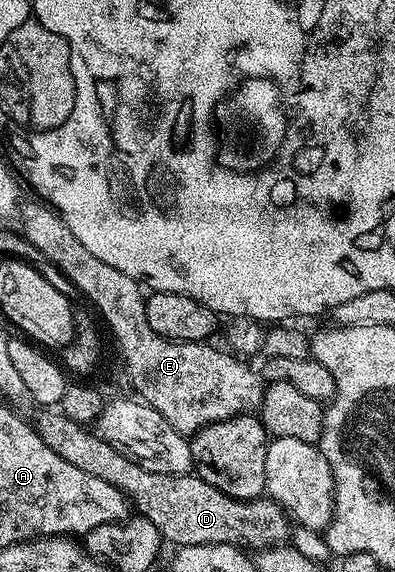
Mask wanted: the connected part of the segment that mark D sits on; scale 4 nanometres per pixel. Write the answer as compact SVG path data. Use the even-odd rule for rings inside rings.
M63 412L41 414L44 415L38 420L35 419L34 425L42 436L42 440L46 440L46 444L50 448L54 448L54 452L58 452L58 456L62 456L62 460L70 460L70 464L82 468L82 472L90 472L90 476L99 476L101 480L106 480L106 484L114 484L114 488L121 490L134 507L135 513L150 520L150 524L154 524L154 528L158 528L161 539L165 543L173 542L173 547L176 548L194 544L230 544L247 548L252 552L259 552L273 546L285 545L289 541L290 519L273 498L261 496L252 498L248 502L239 502L237 498L228 498L222 492L218 492L218 488L206 484L206 480L202 480L195 472L186 474L150 472L146 468L142 468L140 463L133 458L128 458L125 454L110 448L91 429L70 420Z

